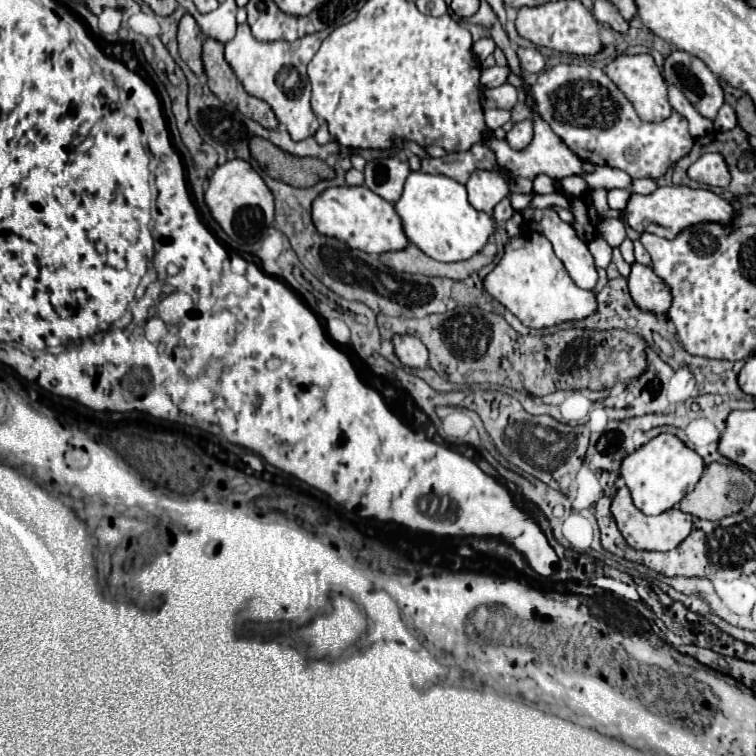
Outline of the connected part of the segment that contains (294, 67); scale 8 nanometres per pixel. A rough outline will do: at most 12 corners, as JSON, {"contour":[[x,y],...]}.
{"contour":[[335,23],[294,43],[250,27],[226,43],[244,89],[290,137],[318,131],[306,65]]}

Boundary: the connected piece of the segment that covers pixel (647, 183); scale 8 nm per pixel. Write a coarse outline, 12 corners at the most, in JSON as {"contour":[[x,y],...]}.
{"contour":[[636,179],[630,187],[632,193],[650,195],[656,191],[652,179]]}

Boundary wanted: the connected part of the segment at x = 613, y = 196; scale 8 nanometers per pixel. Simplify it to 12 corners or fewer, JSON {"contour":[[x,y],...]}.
{"contour":[[612,189],[608,205],[612,209],[626,209],[630,199],[628,189]]}

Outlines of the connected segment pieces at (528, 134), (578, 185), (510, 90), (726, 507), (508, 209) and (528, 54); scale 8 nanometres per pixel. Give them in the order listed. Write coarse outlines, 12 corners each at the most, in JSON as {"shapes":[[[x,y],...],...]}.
{"shapes":[[[532,121],[514,123],[506,133],[512,149],[524,149],[532,141]],[[580,175],[558,181],[558,189],[568,197],[582,197],[588,189]],[[504,83],[484,91],[484,107],[512,109],[516,87]],[[710,463],[684,513],[718,521],[754,497],[738,467]],[[510,195],[504,197],[492,211],[496,223],[508,221],[516,211]],[[518,49],[526,73],[540,73],[544,57],[537,49]]]}

